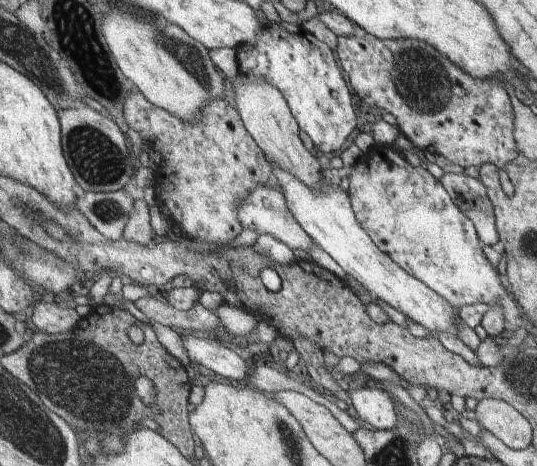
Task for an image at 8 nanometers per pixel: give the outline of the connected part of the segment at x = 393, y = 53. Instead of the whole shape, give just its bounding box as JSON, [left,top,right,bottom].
[337,24,521,196]

